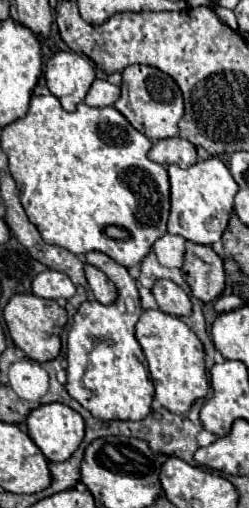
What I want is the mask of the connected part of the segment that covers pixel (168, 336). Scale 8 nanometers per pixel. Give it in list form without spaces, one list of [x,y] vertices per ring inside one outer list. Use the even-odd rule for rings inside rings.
[[[147,309],[135,325],[135,339],[139,341],[147,359],[147,369],[155,385],[155,399],[165,409],[183,415],[197,399],[207,395],[209,379],[203,363],[203,345],[179,317],[167,315],[159,309]]]

